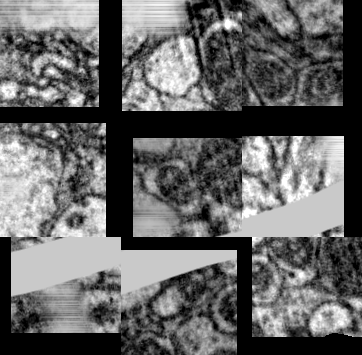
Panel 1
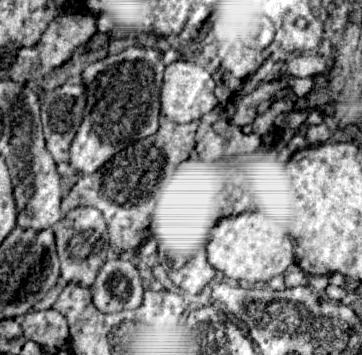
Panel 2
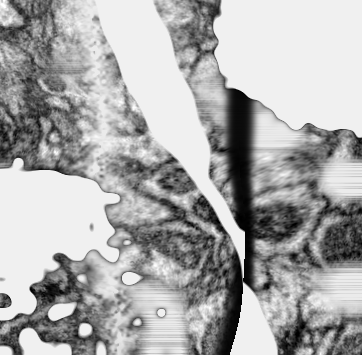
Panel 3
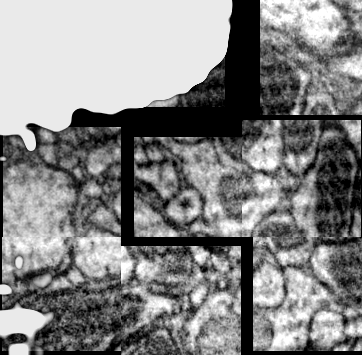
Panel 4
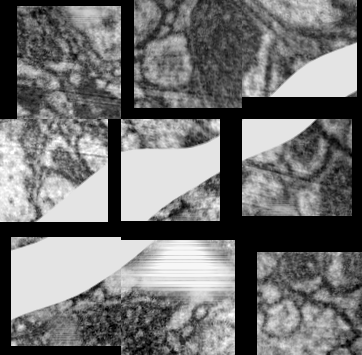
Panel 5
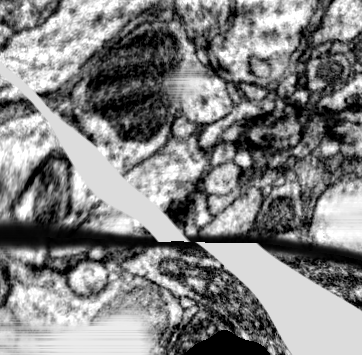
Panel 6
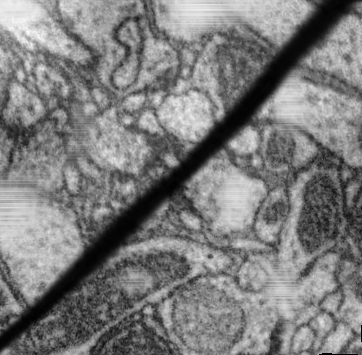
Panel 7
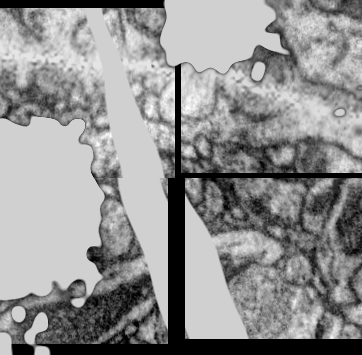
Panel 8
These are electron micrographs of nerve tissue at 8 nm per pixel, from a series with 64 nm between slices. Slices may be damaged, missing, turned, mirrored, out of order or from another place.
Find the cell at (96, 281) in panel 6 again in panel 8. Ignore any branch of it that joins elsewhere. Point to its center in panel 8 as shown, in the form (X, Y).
(299, 269)

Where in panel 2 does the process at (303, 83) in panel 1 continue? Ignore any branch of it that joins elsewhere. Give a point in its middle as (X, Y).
(36, 188)

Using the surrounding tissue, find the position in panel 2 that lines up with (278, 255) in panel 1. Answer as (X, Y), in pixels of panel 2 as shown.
(97, 258)

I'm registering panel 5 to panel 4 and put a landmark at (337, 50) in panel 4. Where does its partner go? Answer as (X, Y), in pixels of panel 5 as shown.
(300, 11)

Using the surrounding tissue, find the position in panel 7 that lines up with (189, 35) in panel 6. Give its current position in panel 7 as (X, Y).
(200, 49)

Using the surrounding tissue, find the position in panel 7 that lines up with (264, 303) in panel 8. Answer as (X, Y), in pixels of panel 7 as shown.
(214, 311)

